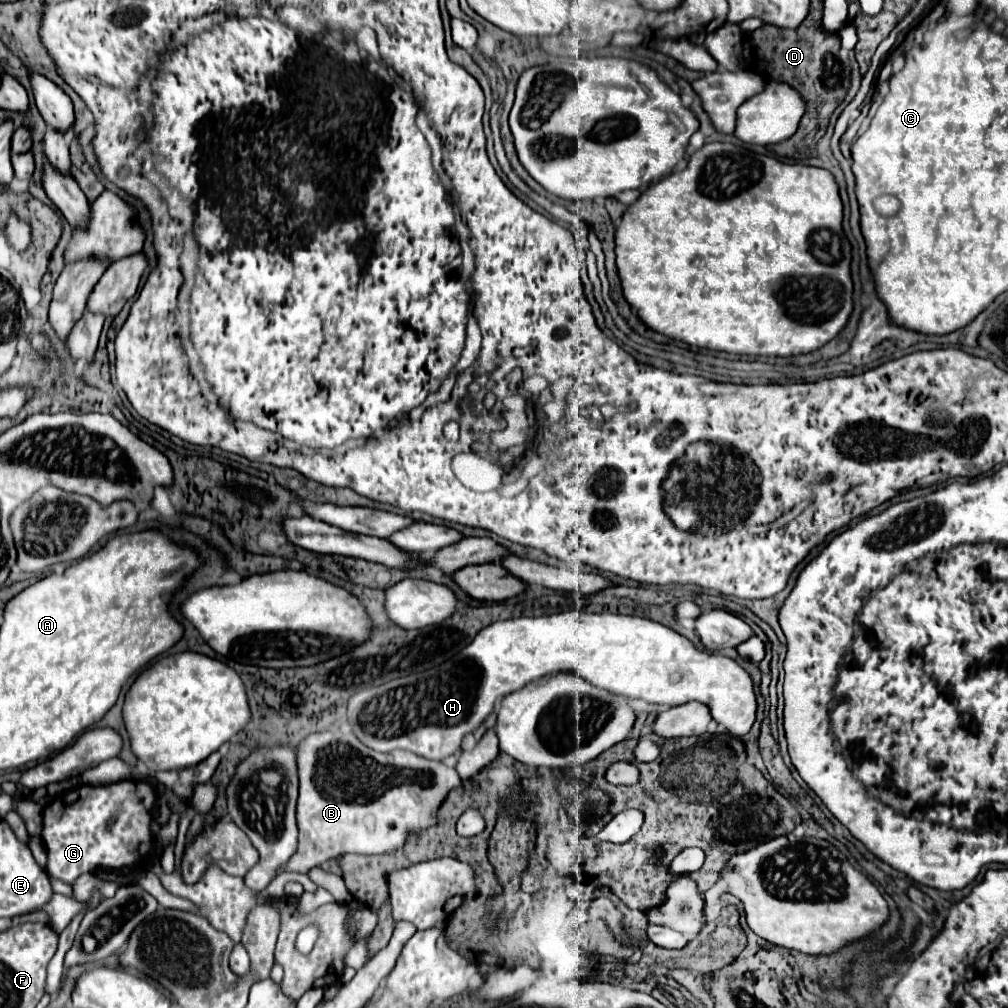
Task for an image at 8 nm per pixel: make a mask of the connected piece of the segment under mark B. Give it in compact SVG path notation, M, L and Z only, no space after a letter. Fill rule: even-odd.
M324 731L324 733L308 735L296 747L296 765L298 765L298 779L300 779L300 797L296 805L298 848L290 861L282 867L281 872L308 873L310 879L319 887L332 892L337 902L350 903L352 897L342 877L325 872L316 866L342 853L384 855L384 853L400 851L406 845L410 835L418 835L428 827L436 825L438 809L442 807L450 791L456 791L462 785L462 781L474 779L484 767L488 767L498 757L498 753L500 753L498 737L494 731L488 731L472 751L462 751L456 769L450 769L438 761L428 761L410 751L378 753L362 745L358 737L354 737L354 733Z

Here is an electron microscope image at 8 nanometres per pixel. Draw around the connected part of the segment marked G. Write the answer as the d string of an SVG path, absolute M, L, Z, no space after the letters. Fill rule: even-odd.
M120 781L120 783L112 783L112 785L100 785L100 787L94 787L94 785L80 785L76 789L70 789L66 793L62 793L62 797L56 797L52 799L46 807L44 807L44 829L42 829L42 839L46 843L46 853L48 853L48 861L46 861L46 873L54 879L60 879L68 885L72 885L80 875L84 873L94 873L98 869L124 869L124 867L134 867L134 865L140 865L142 859L144 859L144 853L148 847L154 845L154 835L152 835L152 821L154 821L154 805L156 805L156 791L152 785L148 785L146 781ZM116 815L116 821L110 823L110 819Z

